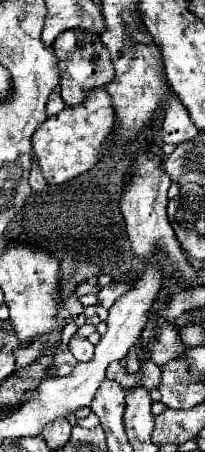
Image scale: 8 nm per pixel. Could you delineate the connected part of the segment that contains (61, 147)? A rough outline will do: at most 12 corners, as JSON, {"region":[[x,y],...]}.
{"region":[[104,88],[46,118],[32,152],[48,184],[90,170],[114,126]]}

